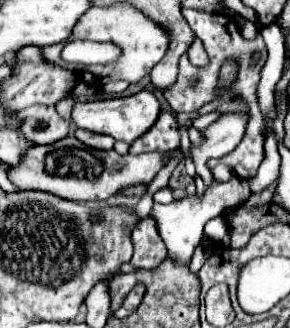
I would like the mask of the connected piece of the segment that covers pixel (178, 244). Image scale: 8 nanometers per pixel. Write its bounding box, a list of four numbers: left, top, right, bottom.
[150,177,252,265]

